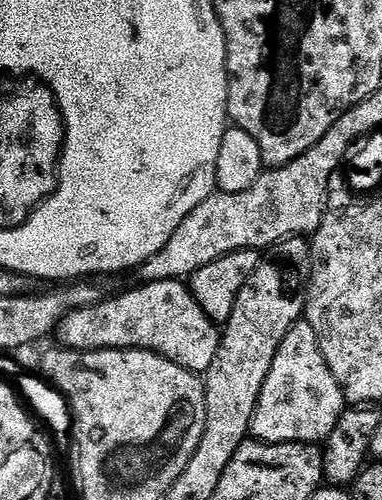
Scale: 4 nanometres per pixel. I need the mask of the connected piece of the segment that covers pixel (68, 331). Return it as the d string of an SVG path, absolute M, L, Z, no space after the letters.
M178 279L175 281L145 281L141 283L138 289L129 289L126 293L121 293L118 297L102 299L96 305L88 305L82 309L71 310L60 323L58 323L55 330L56 344L62 349L145 349L148 353L157 353L160 357L165 357L171 363L175 363L179 367L183 367L189 373L204 375L211 367L211 363L215 363L215 355L221 346L222 330L219 328L218 322L213 321L203 311L203 307L199 305L195 299L192 288L184 280Z

